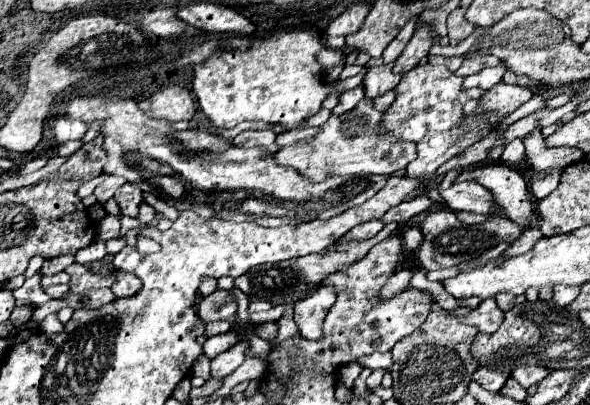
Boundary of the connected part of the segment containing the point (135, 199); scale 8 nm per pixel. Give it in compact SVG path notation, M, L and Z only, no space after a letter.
M126 183L126 185L122 185L122 187L116 191L114 199L116 199L118 205L120 205L120 215L132 217L132 219L138 217L138 207L140 207L140 203L142 203L142 193L140 193L138 187Z

